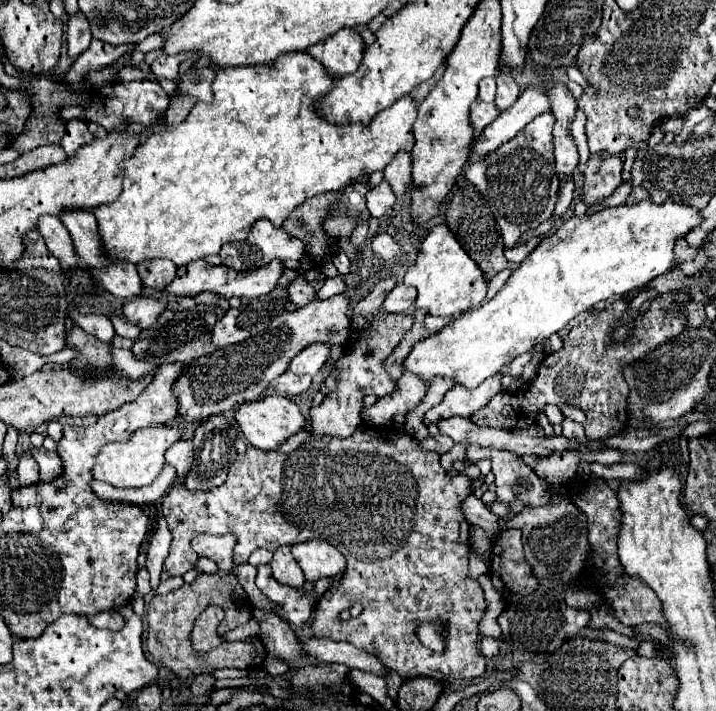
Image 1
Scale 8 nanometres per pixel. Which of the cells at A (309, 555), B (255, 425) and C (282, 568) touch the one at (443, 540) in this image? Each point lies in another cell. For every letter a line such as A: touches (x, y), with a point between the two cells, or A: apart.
A: touches (332, 546)
B: touches (280, 445)
C: touches (282, 546)

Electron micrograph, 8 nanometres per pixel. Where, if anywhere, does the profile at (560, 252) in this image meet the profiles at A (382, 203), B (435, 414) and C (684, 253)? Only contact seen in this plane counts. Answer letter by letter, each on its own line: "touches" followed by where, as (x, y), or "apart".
A: apart
B: touches (478, 385)
C: touches (675, 244)

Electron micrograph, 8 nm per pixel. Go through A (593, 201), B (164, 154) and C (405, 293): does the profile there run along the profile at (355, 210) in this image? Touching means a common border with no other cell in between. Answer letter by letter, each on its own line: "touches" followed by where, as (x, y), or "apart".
A: apart
B: touches (374, 171)
C: apart

